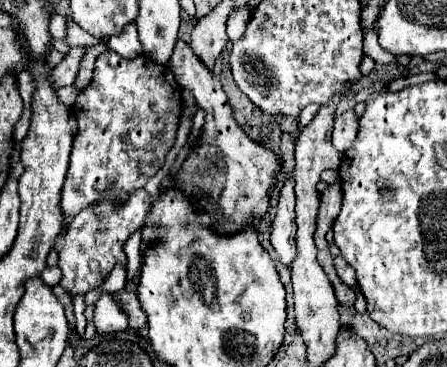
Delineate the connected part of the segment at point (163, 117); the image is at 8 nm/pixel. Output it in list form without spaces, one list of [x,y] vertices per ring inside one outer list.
[[[111,49],[99,55],[95,61],[93,81],[79,93],[77,101],[71,107],[77,117],[79,131],[73,141],[69,171],[61,193],[61,209],[65,219],[71,219],[81,209],[95,201],[101,201],[103,197],[123,201],[129,197],[129,193],[143,187],[161,169],[167,151],[175,143],[181,105],[181,89],[177,81],[167,75],[165,65],[155,65],[155,61],[143,55],[125,59]]]

